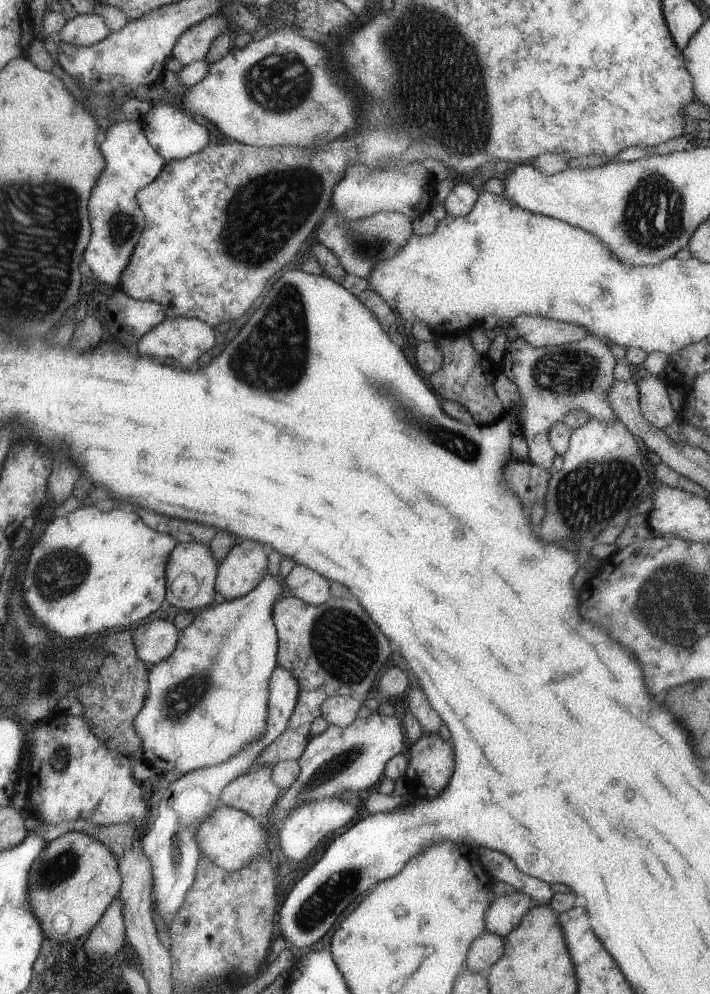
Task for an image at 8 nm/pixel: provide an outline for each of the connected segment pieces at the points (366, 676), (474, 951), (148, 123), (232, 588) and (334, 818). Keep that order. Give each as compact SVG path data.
M289 594L275 599L272 619L278 638L277 664L295 677L299 690L284 731L259 752L247 771L261 764L271 768L279 761L297 760L311 737L311 721L321 714L322 702L335 695L364 698L391 652L387 638L369 620L357 600L335 600L330 596L321 604L310 605Z
M485 931L471 942L463 966L467 971L486 974L502 954L502 937Z
M174 104L153 105L141 118L139 124L141 124L151 148L154 148L155 152L158 152L159 156L167 162L185 158L209 143L209 134L207 132L211 127L196 117L189 116L183 109L174 106Z
M254 540L232 546L217 565L214 592L227 601L247 594L266 575L268 558L263 545Z
M352 793L347 802L342 802L339 796L335 796L296 806L283 819L276 834L279 856L293 862L305 860L315 850L315 846L319 846L319 842L325 840L325 836L329 836L333 830L347 824L357 814L356 807L361 806L361 802L362 800L357 797L357 794Z

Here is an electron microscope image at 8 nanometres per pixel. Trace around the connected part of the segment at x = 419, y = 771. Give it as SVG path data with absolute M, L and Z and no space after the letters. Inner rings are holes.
M421 733L410 743L409 760L402 782L417 799L430 799L443 790L453 772L451 746L435 733Z

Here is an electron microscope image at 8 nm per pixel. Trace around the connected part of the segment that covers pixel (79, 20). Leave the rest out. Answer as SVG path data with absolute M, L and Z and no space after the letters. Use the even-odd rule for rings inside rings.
M72 14L70 19L60 28L56 41L63 41L74 45L92 45L103 40L110 33L101 15Z

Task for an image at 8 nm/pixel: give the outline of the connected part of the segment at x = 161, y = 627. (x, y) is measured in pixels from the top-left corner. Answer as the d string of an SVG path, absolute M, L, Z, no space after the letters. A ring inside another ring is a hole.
M153 620L131 631L137 658L145 664L155 664L171 654L178 632L172 622Z

